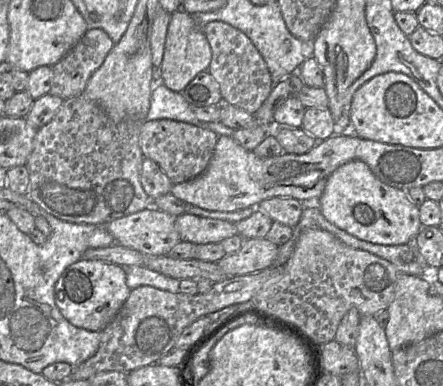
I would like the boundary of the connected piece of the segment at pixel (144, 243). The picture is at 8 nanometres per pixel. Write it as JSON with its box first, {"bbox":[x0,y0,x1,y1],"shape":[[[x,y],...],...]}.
{"bbox":[94,206,181,256],"shape":[[[151,206],[149,208],[145,208],[141,211],[138,211],[136,213],[133,213],[131,215],[127,215],[125,217],[113,220],[107,224],[94,224],[94,225],[104,225],[105,229],[113,236],[113,238],[115,239],[115,243],[118,243],[119,245],[129,248],[129,249],[133,249],[136,251],[139,251],[140,253],[142,253],[143,255],[155,255],[155,256],[165,256],[169,253],[169,251],[176,245],[178,244],[181,239],[179,236],[179,233],[177,232],[176,228],[175,228],[175,221],[176,221],[176,216],[171,215],[169,213],[160,211],[159,209],[155,208],[154,206]]]}

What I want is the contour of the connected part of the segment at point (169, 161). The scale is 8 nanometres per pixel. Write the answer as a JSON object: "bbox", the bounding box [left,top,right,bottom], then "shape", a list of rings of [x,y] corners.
{"bbox":[139,119,219,185],"shape":[[[158,119],[143,121],[139,142],[143,156],[154,161],[175,185],[193,179],[206,170],[219,136],[212,130],[190,123]]]}

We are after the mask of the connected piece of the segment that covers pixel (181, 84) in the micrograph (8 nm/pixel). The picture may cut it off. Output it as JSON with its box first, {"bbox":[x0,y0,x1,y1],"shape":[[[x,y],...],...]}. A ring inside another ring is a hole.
{"bbox":[160,9,211,92],"shape":[[[183,9],[171,14],[160,65],[162,83],[174,92],[182,92],[198,73],[208,69],[211,58],[210,44],[195,17]]]}

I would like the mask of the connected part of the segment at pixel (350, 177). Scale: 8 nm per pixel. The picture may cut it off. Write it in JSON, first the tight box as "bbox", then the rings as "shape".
{"bbox":[318,160,422,244],"shape":[[[361,160],[349,161],[329,175],[324,191],[318,199],[318,207],[325,219],[339,229],[361,240],[375,244],[406,244],[416,237],[422,227],[419,207],[410,200],[407,193],[383,183]]]}

